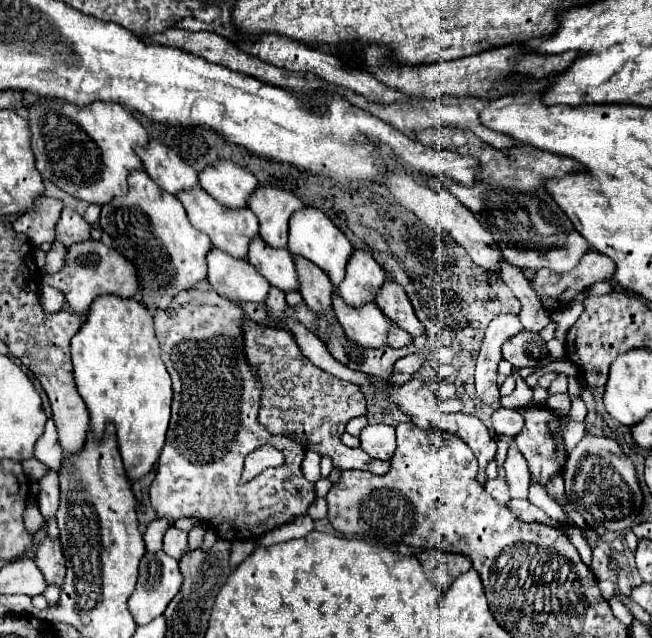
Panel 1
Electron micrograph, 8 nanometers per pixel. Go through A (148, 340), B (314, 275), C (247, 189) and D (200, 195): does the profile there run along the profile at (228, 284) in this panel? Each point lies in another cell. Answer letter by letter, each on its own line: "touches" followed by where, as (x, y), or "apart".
A: apart
B: apart
C: apart
D: touches (228, 254)

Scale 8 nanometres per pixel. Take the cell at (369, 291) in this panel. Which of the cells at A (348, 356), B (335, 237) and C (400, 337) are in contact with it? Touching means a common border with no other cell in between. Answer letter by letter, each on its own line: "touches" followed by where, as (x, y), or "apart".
A: apart
B: touches (345, 269)
C: apart

